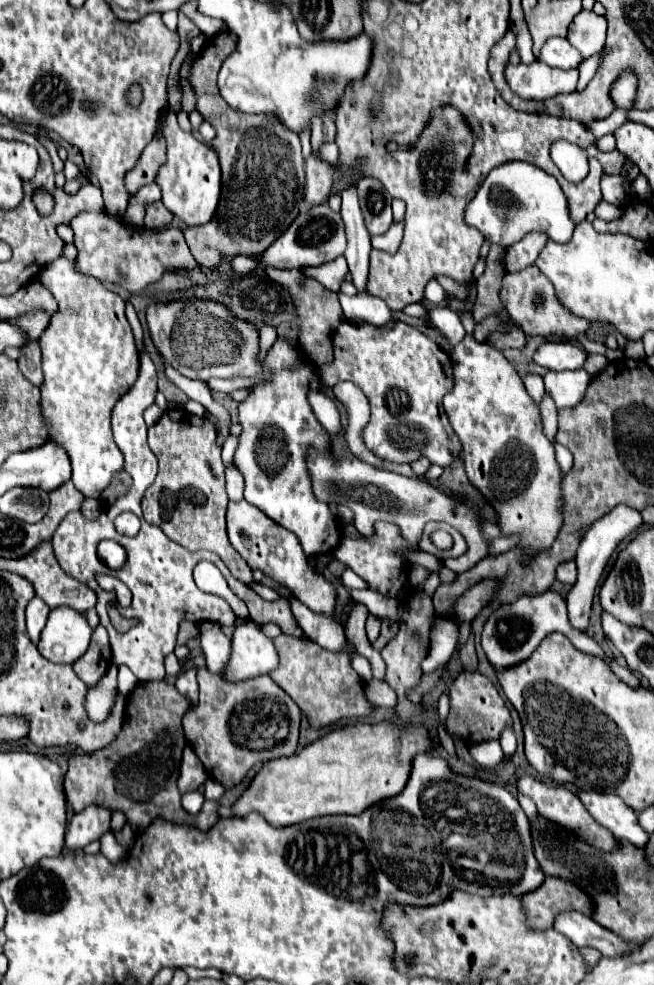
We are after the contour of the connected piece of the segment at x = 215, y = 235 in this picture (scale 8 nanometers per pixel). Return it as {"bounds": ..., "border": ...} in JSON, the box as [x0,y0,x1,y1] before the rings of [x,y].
{"bounds":[182,31,304,269],"border":[[[232,31],[210,37],[200,51],[200,55],[204,53],[204,61],[198,61],[196,57],[190,75],[198,111],[204,121],[216,129],[216,139],[210,147],[216,151],[222,169],[222,191],[216,215],[206,225],[186,227],[182,231],[192,255],[206,269],[214,269],[220,265],[222,257],[234,257],[236,253],[264,253],[264,249],[268,249],[268,245],[294,221],[304,197],[304,157],[298,135],[286,129],[272,113],[248,115],[232,109],[222,101],[218,85],[208,83],[208,77],[214,71],[220,71],[224,57],[236,49],[236,43],[238,37]]]}

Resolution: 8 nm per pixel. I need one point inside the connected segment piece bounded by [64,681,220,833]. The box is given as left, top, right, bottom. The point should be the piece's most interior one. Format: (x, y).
(136, 774)

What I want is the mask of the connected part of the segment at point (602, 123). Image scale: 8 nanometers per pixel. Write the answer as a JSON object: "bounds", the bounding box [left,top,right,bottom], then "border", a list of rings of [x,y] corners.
{"bounds":[588,109,628,137],"border":[[[614,109],[606,119],[598,119],[598,121],[592,121],[588,127],[592,129],[592,133],[596,137],[602,137],[602,135],[608,135],[608,133],[614,133],[624,121],[626,121],[626,113],[628,111],[620,111],[620,109]]]}

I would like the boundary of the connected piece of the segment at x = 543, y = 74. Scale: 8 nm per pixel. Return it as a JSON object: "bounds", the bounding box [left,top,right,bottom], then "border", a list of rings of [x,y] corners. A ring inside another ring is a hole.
{"bounds":[506,61,578,99],"border":[[[542,61],[530,65],[508,65],[506,81],[522,99],[548,99],[560,93],[574,93],[578,81],[578,69],[560,71],[548,67]]]}

